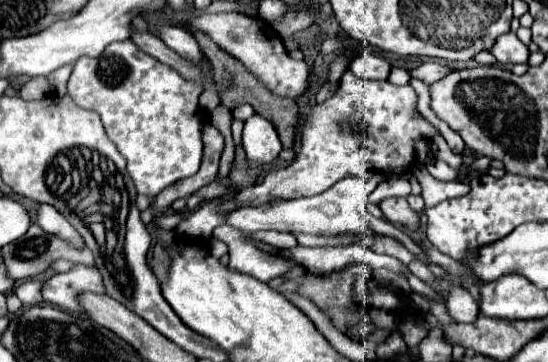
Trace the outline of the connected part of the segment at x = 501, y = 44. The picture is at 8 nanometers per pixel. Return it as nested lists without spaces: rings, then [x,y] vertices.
[[[514,32],[502,34],[498,42],[494,44],[494,50],[490,50],[500,64],[528,64],[530,52],[528,46],[524,46]]]

